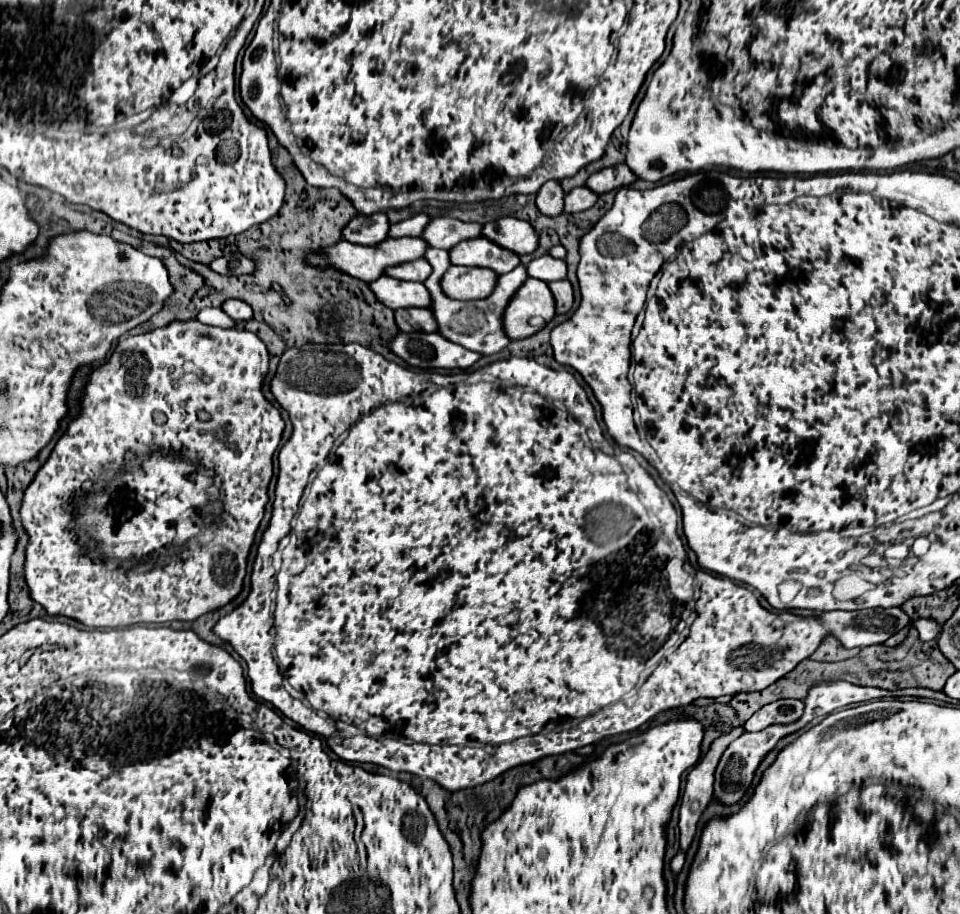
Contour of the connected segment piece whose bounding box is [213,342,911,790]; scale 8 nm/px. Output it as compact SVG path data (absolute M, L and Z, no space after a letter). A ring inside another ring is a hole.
M309 342L309 344L303 344L303 346L301 346L301 348L287 348L287 350L285 350L285 352L283 352L283 354L281 354L281 358L279 358L279 364L277 364L277 372L275 372L275 376L273 376L273 380L271 380L271 392L273 392L273 396L275 396L275 400L277 400L277 402L279 402L279 404L281 404L281 408L285 408L285 410L287 410L287 412L289 412L289 420L291 420L291 424L293 424L293 432L291 432L291 436L289 436L289 440L287 440L287 442L285 442L285 444L284 444L284 445L283 445L283 446L282 446L282 448L281 448L281 449L280 449L280 450L279 450L279 453L278 453L278 460L279 460L279 476L277 476L277 486L275 486L275 502L273 502L273 508L271 508L271 520L269 520L269 526L268 526L268 528L267 528L267 529L266 529L266 530L265 530L265 531L264 531L264 532L263 532L263 535L262 535L262 539L261 539L261 541L260 541L260 542L259 542L259 548L257 548L257 556L255 556L255 564L253 564L253 578L251 578L251 592L249 592L249 596L247 596L247 600L245 600L245 602L243 602L243 604L239 604L239 606L237 606L237 608L235 608L235 610L233 610L233 612L231 612L231 614L227 614L227 616L221 616L221 618L219 618L219 622L217 622L217 624L215 624L215 626L213 626L213 632L215 632L215 634L217 634L217 636L219 636L219 638L221 638L221 640L225 640L225 642L229 642L229 644L231 644L231 646L233 646L233 650L235 650L235 652L237 652L237 654L239 654L239 656L241 656L241 658L243 658L243 660L245 660L245 662L247 662L247 666L249 666L249 672L247 672L247 674L249 674L249 678L251 678L251 690L253 690L253 694L255 694L255 696L257 696L257 698L261 698L261 700L265 700L265 702L271 702L271 704L273 704L273 706L275 706L275 708L277 708L277 710L281 710L281 712L283 712L283 714L285 714L285 716L287 716L287 718L291 718L291 720L293 720L293 722L297 722L297 724L299 724L299 726L301 726L301 728L303 728L303 730L307 730L307 732L317 732L317 734L319 734L319 736L323 736L323 738L325 738L325 740L327 740L327 744L329 744L329 748L331 748L331 750L333 750L333 752L335 752L335 754L337 754L337 756L339 756L339 758L341 758L341 760L347 760L347 762L371 762L371 764L379 764L379 766L383 766L383 768L389 768L389 770L395 770L395 772L409 772L409 774L415 774L415 776L425 776L425 778L431 778L431 780L435 780L435 782L437 782L437 784L439 784L439 786L443 786L443 788L447 788L447 790L463 790L463 788L475 788L475 786L479 786L479 784L485 784L485 782L489 782L489 780L493 780L493 778L497 778L497 776L499 776L499 774L503 774L503 772L505 772L505 770L509 770L509 768L515 768L515 766L519 766L519 764L525 764L525 762L533 762L533 760L539 760L539 758L545 758L545 756L553 756L553 754L563 754L563 752L569 752L569 750L575 750L575 748L581 748L581 746L585 746L585 744L593 744L593 742L599 742L599 740L601 740L601 738L605 738L605 736L611 736L611 734L623 734L623 732L631 732L631 730L635 730L635 728L639 728L639 726L641 726L641 724L643 724L643 722L647 722L647 720L649 720L649 718L653 718L653 716L657 716L657 714L659 714L659 712L665 712L665 710L671 710L671 708L681 708L681 706L687 706L687 704L689 704L689 702L691 702L691 700L695 700L695 698L699 698L699 696L709 696L709 698L719 698L719 696L723 696L723 694L737 694L737 692L755 692L755 690L763 690L763 688L767 688L767 686L769 686L769 684L773 684L773 682L775 682L775 680L779 680L779 678L781 678L781 676L785 676L785 674L787 674L787 672L791 672L791 670L793 670L793 668L795 668L795 666L797 666L797 664L799 664L799 662L801 662L801 660L805 660L805 658L809 658L809 656L811 656L811 654L813 654L813 652L815 652L815 650L817 650L817 648L819 648L819 644L821 644L821 642L823 642L823 640L825 640L825 638L827 638L827 636L831 636L831 634L833 634L833 636L835 636L835 638L837 638L837 640L839 640L839 642L841 642L841 644L843 644L843 646L845 646L845 648L855 648L855 646L859 646L859 648L863 648L863 646L871 646L871 644L881 644L881 642L885 642L885 640L887 640L887 638L889 638L889 636L891 636L891 634L895 634L895 632L897 632L897 630L899 630L899 628L903 628L903 626L907 626L907 624L911 624L911 620L909 620L909 616L907 616L907 614L905 614L905 612L903 612L903 610L901 610L901 608L867 608L867 610L855 610L855 612L845 612L845 610L831 610L831 612L821 612L821 614L819 614L819 616L815 616L815 618L811 618L811 616L809 616L809 618L803 618L803 616L797 616L797 614L793 614L793 612L787 612L787 610L781 610L781 612L771 612L771 610L767 610L767 608L763 608L763 606L761 606L761 604L759 604L759 600L757 600L757 596L755 596L755 594L753 594L753 592L751 592L751 590L747 590L747 588L745 588L745 586L739 586L739 584L733 584L733 582L731 582L731 580L727 580L727 578L719 578L719 576L711 576L711 574L705 574L705 572L699 572L699 574L695 574L695 578L697 578L697 580L699 580L699 582L697 582L697 584L699 584L699 588L701 588L701 596L699 596L699 600L697 600L697 608L695 608L695 612L697 612L697 618L695 618L695 622L693 622L693 624L691 624L691 630L689 630L689 626L687 626L687 618L679 618L679 614L671 614L671 612L687 612L687 604L689 604L689 602L693 602L693 576L689 576L689 574L687 574L687 572L685 572L685 570L683 570L683 564L681 564L681 570L677 570L677 572L675 572L675 574L677 574L677 578L673 578L673 576L671 576L671 574L673 574L673 570L671 570L671 566L669 566L669 564L671 564L671 560L673 560L673 558L679 558L679 560L681 560L681 559L683 559L683 560L685 560L685 559L686 559L686 558L684 558L684 557L686 557L686 556L687 556L687 555L686 555L686 551L685 551L685 550L684 550L684 547L683 547L683 543L682 543L682 540L681 540L681 539L680 539L680 537L678 537L678 534L677 534L677 523L678 523L678 514L677 514L677 512L676 512L676 510L675 510L675 508L674 508L674 506L673 506L673 504L671 504L671 501L670 501L670 500L669 500L669 498L667 498L667 494L665 494L665 492L663 492L663 490L661 490L661 488L659 488L659 486L658 486L658 485L657 485L657 484L656 484L656 482L655 482L655 480L654 480L654 479L653 479L653 477L652 477L652 476L651 476L651 475L650 475L650 474L649 474L649 472L647 472L647 470L645 470L645 468L643 468L643 466L641 466L641 464L639 464L639 462L637 462L637 460L636 460L636 459L635 459L635 457L634 457L634 456L633 456L633 453L632 453L632 452L631 452L631 451L629 451L629 450L620 450L620 449L619 449L619 448L618 448L618 447L617 447L617 446L616 446L616 445L615 445L615 444L608 444L608 441L607 441L607 438L606 438L606 437L605 437L605 435L604 435L604 432L603 432L603 430L602 430L602 428L601 428L601 426L600 426L600 425L599 425L599 422L598 422L598 421L597 421L597 419L596 419L596 415L595 415L595 410L594 410L594 407L593 407L593 406L592 406L592 404L591 404L591 402L589 402L589 400L588 400L588 397L587 397L587 394L585 394L585 390L583 390L583 388L581 388L581 384L577 384L577 380L575 380L575 376L573 376L573 374L571 374L571 372L567 372L567 370L551 370L551 368L547 368L547 366L543 366L543 364L539 364L539 362L535 362L535 360L529 360L529 358L509 358L509 360L499 360L499 362L493 362L493 364L489 364L489 366L485 366L485 368L481 368L481 370L477 370L477 372L461 372L461 374L439 374L439 372L423 372L423 370L419 370L419 372L415 372L415 370L409 370L409 368L403 368L403 366L399 366L399 364L395 364L395 362L389 362L389 360L379 360L379 356L377 356L377 352L371 352L371 350L369 350L369 348L365 348L365 346L361 346L361 344L313 344L313 342ZM341 436L343 436L343 442L341 442L341 444L339 444L339 446L337 446L337 450L335 450L335 454L333 454L333 456L331 456L331 448L333 448L333 446L335 446L335 440L339 440L339 438L341 438ZM319 466L323 466L323 468L321 468L321 470L319 470L319 472L317 472L317 476L315 476L315 478L313 478L313 482L311 482L311 492L309 492L309 496L307 496L307 500L305 500L305 502L303 502L303 506L301 506L301 512L299 512L299 516L297 516L297 524L295 524L295 528L293 528L293 530L291 530L291 518L293 518L293 512L295 512L295 510L298 510L298 508L299 508L299 500L301 500L301 496L303 496L303 491L304 491L304 490L305 490L305 486L307 486L307 482L309 482L309 474L311 474L311 472L313 472L313 470L315 470L315 468L317 468L317 467L319 467ZM288 533L289 533L289 536L291 536L291 542L289 542L289 546L287 546L287 548L285 548L285 550L283 550L283 564L281 564L281 570L279 570L279 572L277 572L277 576L275 576L275 569L274 569L274 568L273 568L273 564L271 564L271 556L273 556L273 554L274 554L274 553L275 553L275 552L276 552L276 550L277 550L277 548L278 548L278 545L279 545L279 542L280 542L280 541L281 541L281 540L282 540L282 539L283 539L283 538L284 538L284 537L285 537L285 536L286 536L286 535L287 535L287 534L288 534ZM276 582L277 582L277 602L275 602L275 614L273 614L273 611L272 611L272 610L273 610L273 600L272 600L272 596L271 596L271 594L272 594L272 591L273 591L273 589L274 589L274 587L275 587L275 584L276 584ZM653 614L671 614L671 630L673 630L673 632L671 632L671 640L669 640L669 632L663 632L663 634L653 634L653 626L651 626L651 616L653 616ZM685 628L687 628L687 630L689 630L689 634L687 634L687 638L685 638L685 640L683 640L683 636L685 636L685 634L683 634L683 632L685 632ZM663 644L665 644L665 646L667 646L667 648L665 648L665 650L669 650L669 656L665 656L665 658L663 658L663 656L661 656L661 652L663 652Z

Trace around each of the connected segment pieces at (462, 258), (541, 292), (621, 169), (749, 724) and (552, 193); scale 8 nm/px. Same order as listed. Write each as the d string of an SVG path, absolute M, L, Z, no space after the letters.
M479 236L475 240L463 240L451 250L451 264L483 266L495 270L497 274L511 272L519 262L519 254L507 252L507 248L491 244L491 240L487 240L485 236Z
M527 278L505 312L507 336L511 340L533 336L537 332L537 328L529 324L533 316L541 316L545 322L549 322L555 316L555 298L551 296L547 282Z
M619 164L617 168L603 168L595 174L591 174L589 180L587 180L587 186L593 192L603 194L603 192L609 192L609 190L615 190L615 188L629 186L631 182L635 182L635 178L637 176L625 164Z
M775 700L771 704L765 704L763 708L759 708L747 722L745 722L745 730L747 732L757 732L763 730L771 724L787 724L787 722L795 722L799 716L803 714L803 702L801 700Z
M549 180L537 192L537 208L545 216L557 216L557 214L563 212L563 198L565 198L565 192L561 188L561 182Z

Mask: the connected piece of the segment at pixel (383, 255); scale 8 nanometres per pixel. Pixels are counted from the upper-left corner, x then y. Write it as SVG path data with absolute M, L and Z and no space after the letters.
M403 236L403 238L387 238L385 242L381 244L375 244L375 246L361 246L361 244L351 244L347 240L341 240L339 244L323 250L323 254L311 254L309 256L309 262L311 264L321 264L321 266L335 266L339 268L341 272L345 274L351 274L359 280L365 280L365 282L373 282L377 280L385 268L389 266L395 266L395 264L403 264L403 262L411 262L411 260L417 260L417 258L423 258L425 252L427 252L429 244L421 238L421 236Z

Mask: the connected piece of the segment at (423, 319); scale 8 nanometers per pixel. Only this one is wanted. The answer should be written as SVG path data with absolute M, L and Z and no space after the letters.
M405 308L395 312L401 332L437 332L433 312L429 308Z

